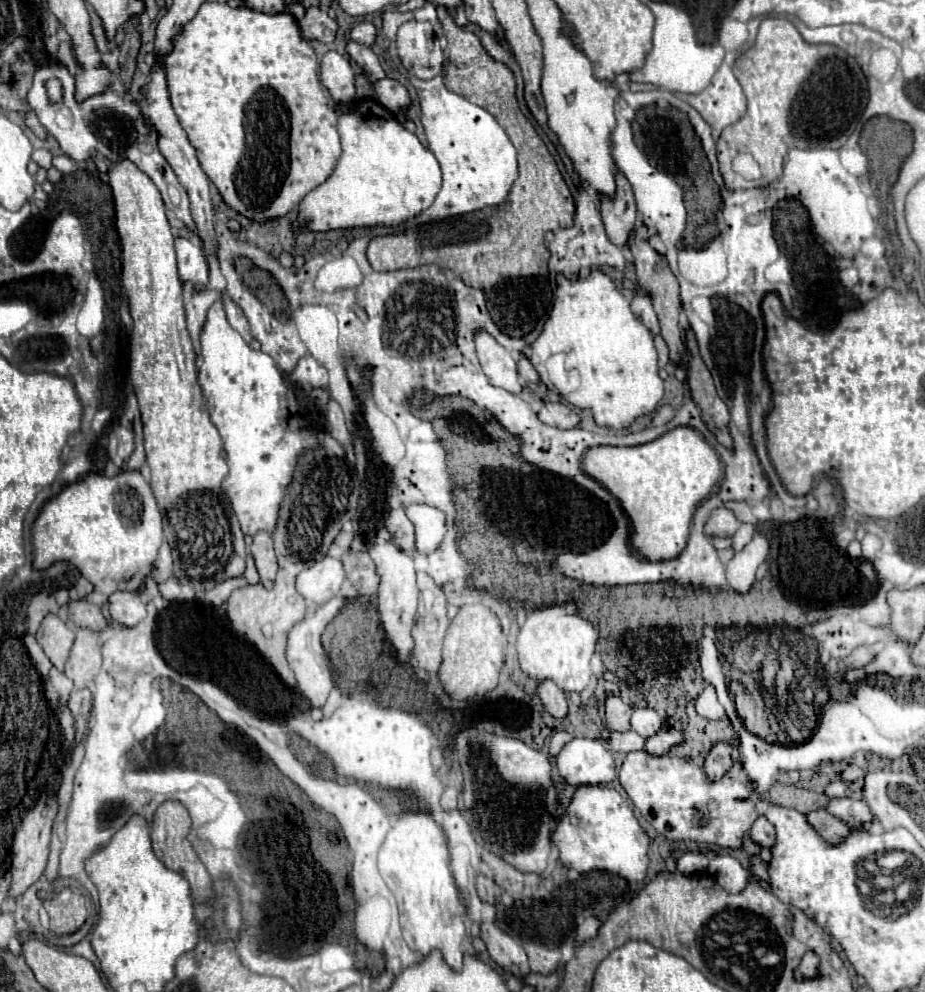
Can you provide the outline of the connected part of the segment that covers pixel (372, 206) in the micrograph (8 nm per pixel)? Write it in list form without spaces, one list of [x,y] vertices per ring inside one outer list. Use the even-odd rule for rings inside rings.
[[[375,98],[357,100],[353,110],[339,114],[337,130],[343,154],[327,182],[301,200],[299,226],[309,226],[311,232],[399,226],[433,204],[441,188],[441,168],[435,154]]]

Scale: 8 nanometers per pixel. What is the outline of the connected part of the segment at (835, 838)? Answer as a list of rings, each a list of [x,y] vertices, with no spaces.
[[[815,810],[807,814],[809,826],[815,828],[815,832],[829,844],[841,844],[853,830],[839,818],[831,816],[827,810]]]

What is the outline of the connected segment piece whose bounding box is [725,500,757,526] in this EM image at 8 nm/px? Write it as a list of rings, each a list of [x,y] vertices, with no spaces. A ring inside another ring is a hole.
[[[729,500],[725,506],[729,506],[737,514],[737,518],[741,522],[747,522],[747,524],[753,524],[753,526],[757,524],[757,518],[753,516],[753,510],[751,510],[751,506],[747,502],[733,502],[733,500]]]

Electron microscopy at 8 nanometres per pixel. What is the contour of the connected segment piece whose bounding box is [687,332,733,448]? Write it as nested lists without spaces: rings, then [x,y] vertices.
[[[687,332],[687,352],[689,352],[687,384],[691,390],[691,398],[699,406],[701,418],[703,418],[705,426],[715,434],[717,442],[725,448],[733,448],[733,440],[729,434],[729,422],[731,422],[729,410],[715,392],[713,378],[711,378],[705,362],[701,360],[693,332]]]

